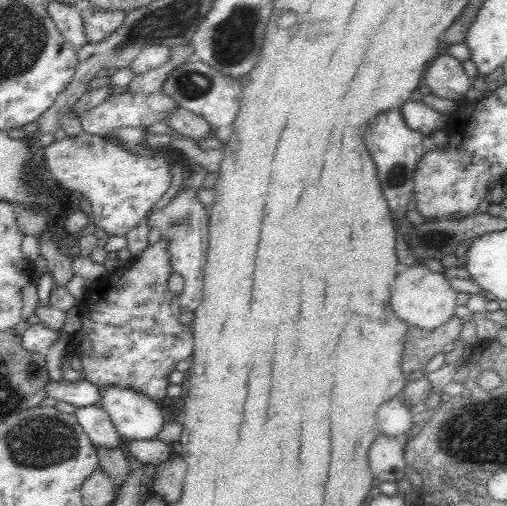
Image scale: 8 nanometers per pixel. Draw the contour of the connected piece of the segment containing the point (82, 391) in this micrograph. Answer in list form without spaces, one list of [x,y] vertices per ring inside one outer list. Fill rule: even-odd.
[[[50,376],[48,382],[44,383],[43,390],[46,398],[65,402],[79,408],[87,405],[100,406],[101,395],[97,387],[98,385],[93,385],[88,380],[71,383],[65,379],[53,380]]]

